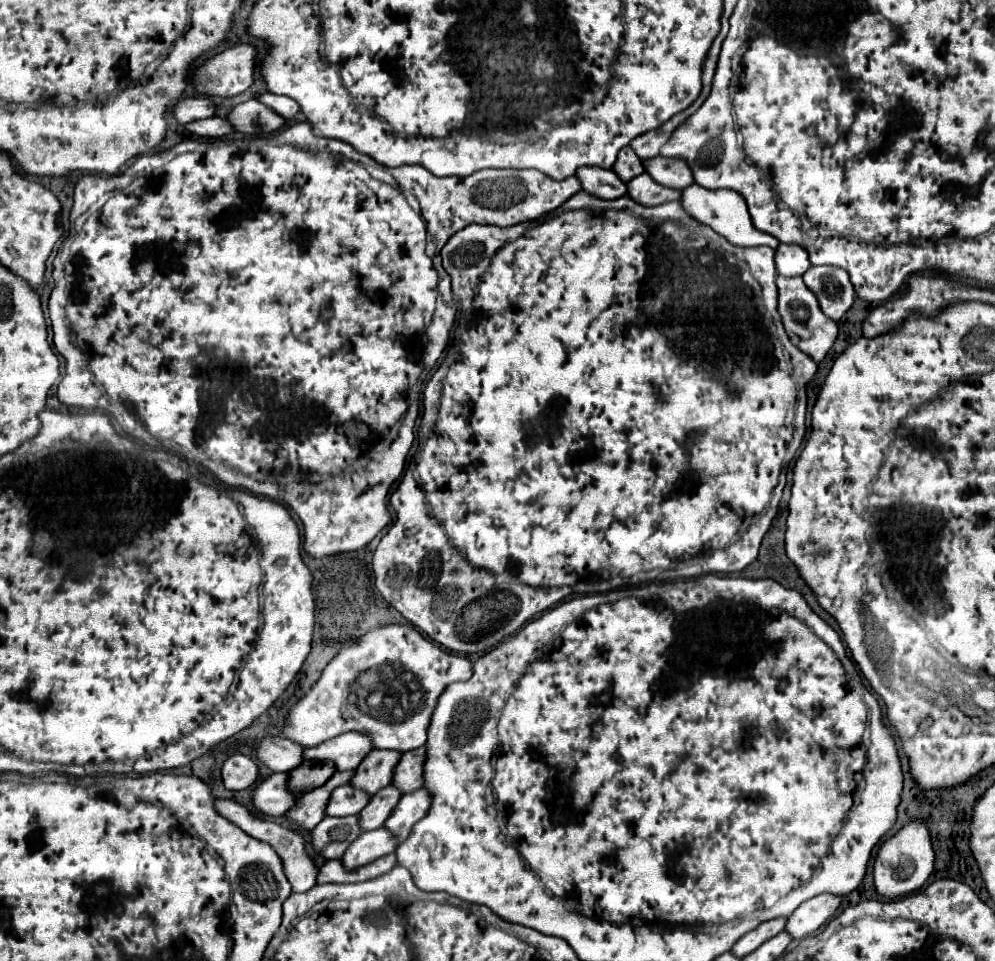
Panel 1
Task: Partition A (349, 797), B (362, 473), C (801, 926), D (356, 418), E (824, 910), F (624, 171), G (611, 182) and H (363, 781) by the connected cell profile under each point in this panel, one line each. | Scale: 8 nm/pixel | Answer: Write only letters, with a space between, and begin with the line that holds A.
A
B D
C E
F
G
H

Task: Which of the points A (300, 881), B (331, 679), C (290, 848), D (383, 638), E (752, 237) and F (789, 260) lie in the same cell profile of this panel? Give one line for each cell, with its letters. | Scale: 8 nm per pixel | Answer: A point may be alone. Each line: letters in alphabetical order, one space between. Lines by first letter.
A C
B D
E
F

